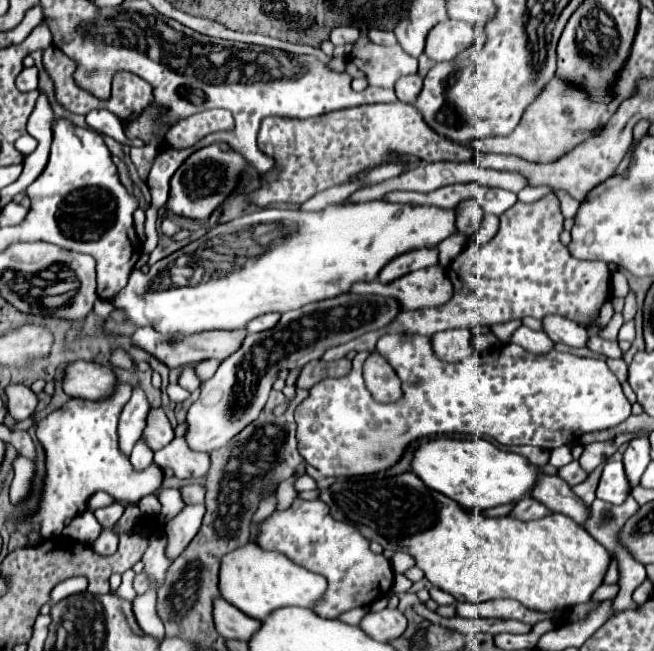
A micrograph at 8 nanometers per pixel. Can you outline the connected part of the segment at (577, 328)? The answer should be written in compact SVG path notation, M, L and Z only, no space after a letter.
M547 315L547 319L541 321L543 331L551 335L555 343L565 343L571 347L585 347L589 333L575 321L567 317L557 317L557 315Z

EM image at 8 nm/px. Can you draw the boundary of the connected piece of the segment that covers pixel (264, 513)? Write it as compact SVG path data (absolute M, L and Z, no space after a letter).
M275 495L269 497L269 499L265 499L263 503L259 503L259 507L257 507L255 515L253 515L253 523L261 523L265 517L269 517L269 515L275 511L275 505L277 505Z

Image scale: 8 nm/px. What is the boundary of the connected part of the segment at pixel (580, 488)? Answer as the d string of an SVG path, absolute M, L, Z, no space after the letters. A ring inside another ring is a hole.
M601 465L593 471L593 473L589 473L589 479L587 481L583 481L581 485L577 485L577 487L573 487L573 491L579 495L579 499L585 503L585 505L591 505L593 501L595 501L595 489L597 489L597 481L599 481L599 477L601 477Z

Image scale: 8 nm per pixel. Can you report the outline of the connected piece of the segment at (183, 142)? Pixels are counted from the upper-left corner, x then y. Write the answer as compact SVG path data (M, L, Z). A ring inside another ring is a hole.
M211 109L191 115L187 119L181 119L175 127L171 127L165 135L165 143L173 149L185 149L195 145L199 139L215 133L233 129L235 121L233 115L225 109Z

